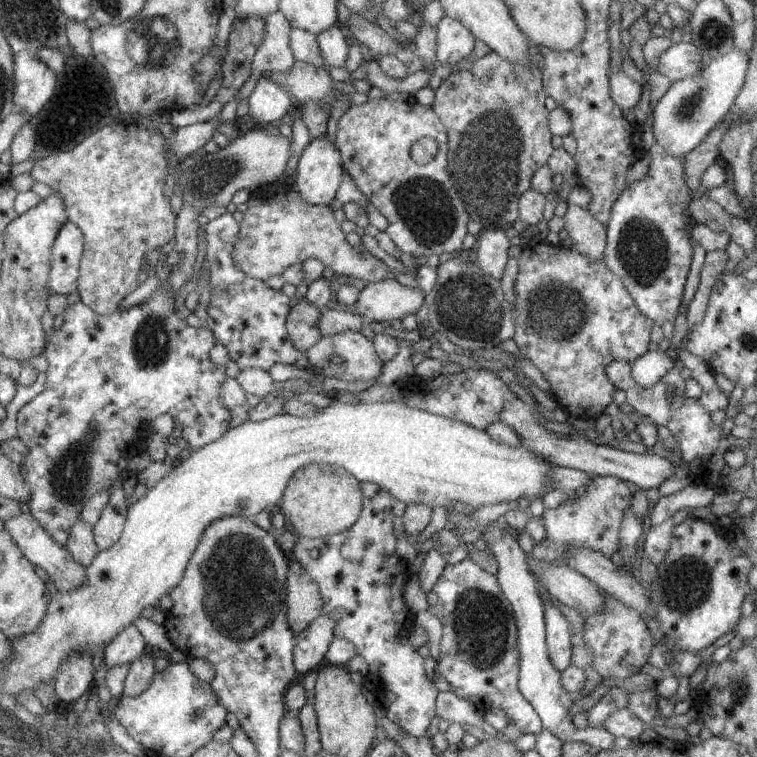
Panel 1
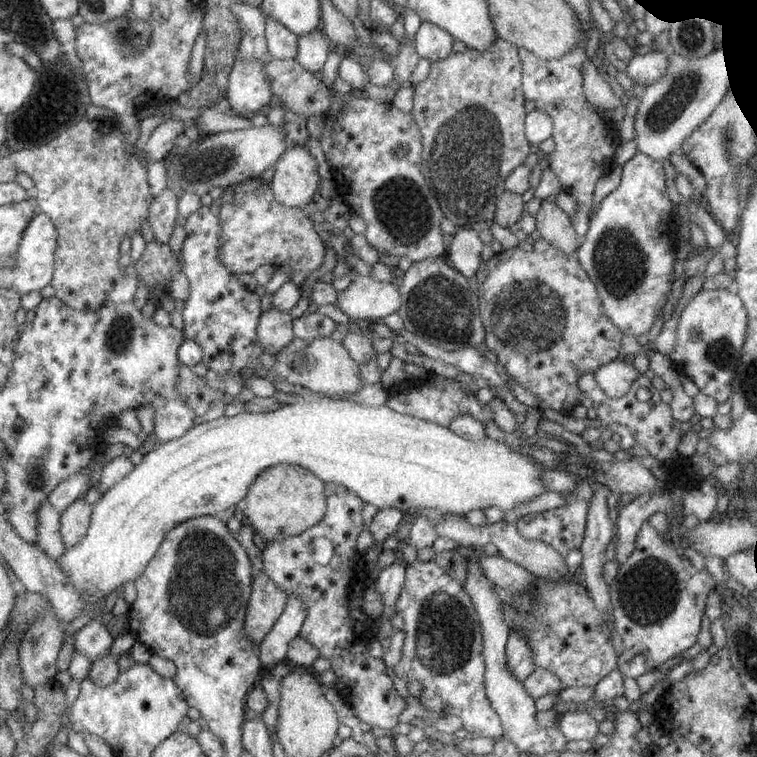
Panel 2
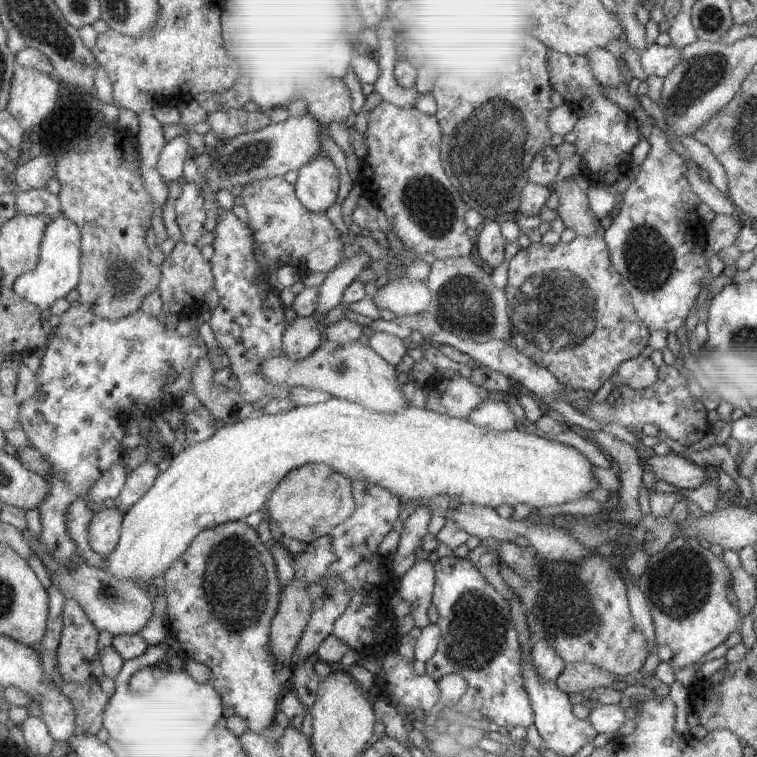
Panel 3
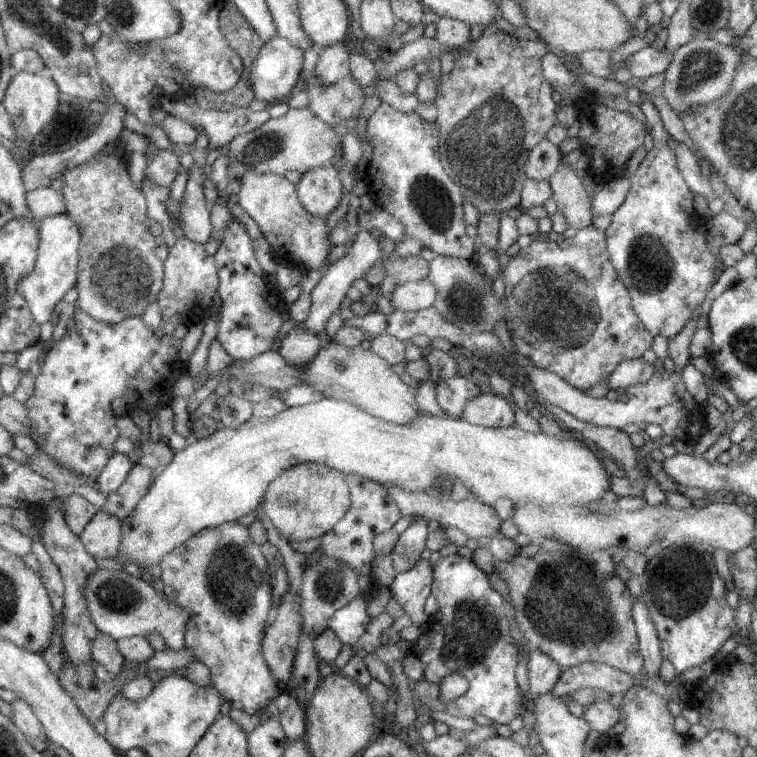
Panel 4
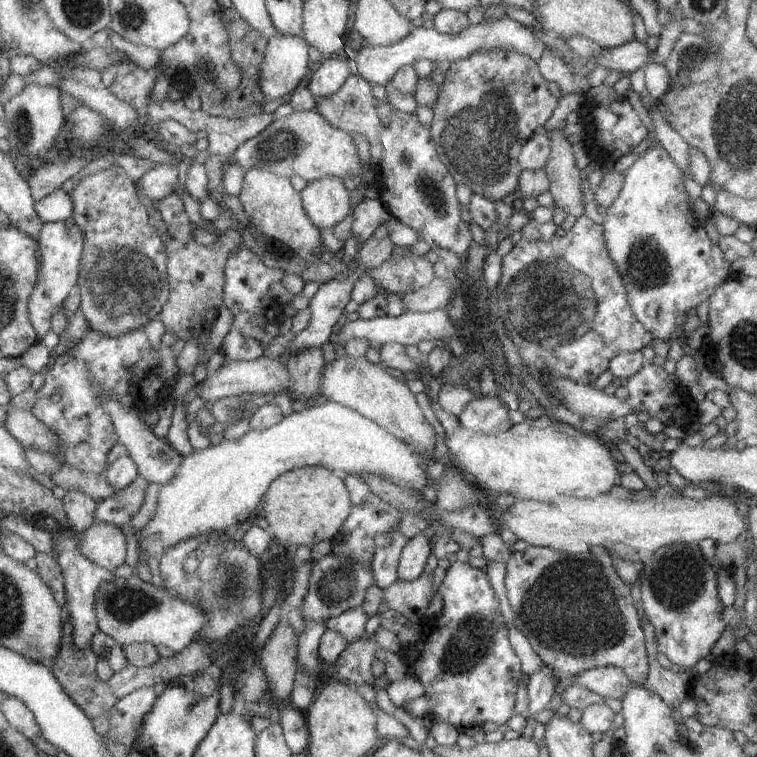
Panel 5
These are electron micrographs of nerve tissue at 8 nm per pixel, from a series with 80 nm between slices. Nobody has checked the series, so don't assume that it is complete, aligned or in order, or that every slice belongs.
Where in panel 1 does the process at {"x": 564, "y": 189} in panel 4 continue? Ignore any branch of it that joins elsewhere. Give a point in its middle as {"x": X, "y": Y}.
{"x": 586, "y": 235}

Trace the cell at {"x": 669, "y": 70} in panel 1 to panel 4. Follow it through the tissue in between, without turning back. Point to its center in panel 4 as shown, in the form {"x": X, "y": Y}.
{"x": 648, "y": 61}

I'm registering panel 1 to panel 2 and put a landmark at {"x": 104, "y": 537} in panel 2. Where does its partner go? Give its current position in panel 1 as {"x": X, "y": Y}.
{"x": 136, "y": 542}

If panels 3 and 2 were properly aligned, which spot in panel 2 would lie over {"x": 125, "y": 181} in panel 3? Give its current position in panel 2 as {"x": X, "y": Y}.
{"x": 101, "y": 176}

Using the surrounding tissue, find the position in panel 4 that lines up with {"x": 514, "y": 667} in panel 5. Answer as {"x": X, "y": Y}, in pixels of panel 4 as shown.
{"x": 511, "y": 661}

